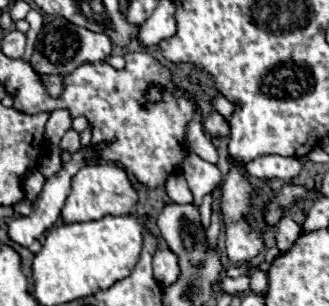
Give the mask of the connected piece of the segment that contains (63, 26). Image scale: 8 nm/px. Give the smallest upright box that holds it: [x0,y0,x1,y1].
[30,18,112,76]

